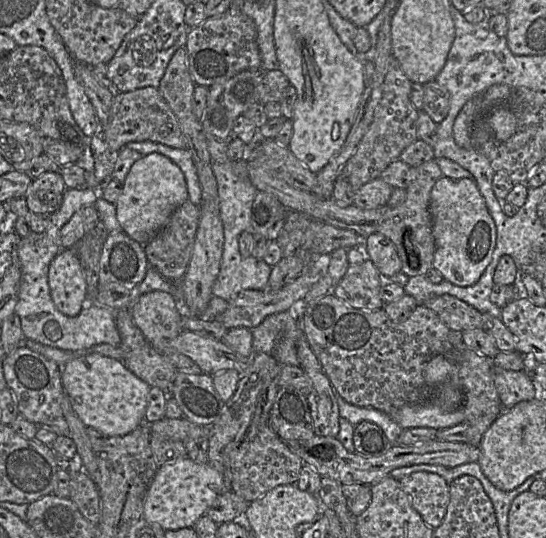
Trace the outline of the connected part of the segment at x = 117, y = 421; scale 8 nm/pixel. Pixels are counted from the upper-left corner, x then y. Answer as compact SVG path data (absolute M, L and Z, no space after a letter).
M91 351L83 352L62 367L61 380L64 393L81 421L86 427L91 427L106 437L127 435L145 421L150 386L131 372L122 361Z

